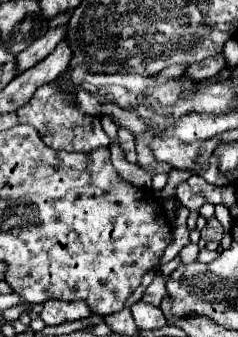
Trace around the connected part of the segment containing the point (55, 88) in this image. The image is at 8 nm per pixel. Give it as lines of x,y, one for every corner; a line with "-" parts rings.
60,76
58,80
42,86
40,90
34,92
34,96
30,98
28,106
30,108
18,108
16,114
18,114
18,120
20,124
30,124
34,126
38,132
40,132
40,138
44,140
46,146
54,148
54,150
66,150
66,152
92,152
100,146
108,146
110,140
108,136
104,134
102,126
100,126
100,120
98,118
92,118
92,116
84,116
80,114
72,102
70,102
70,94
64,94
60,92
60,86
66,84
66,86
72,86
66,76

